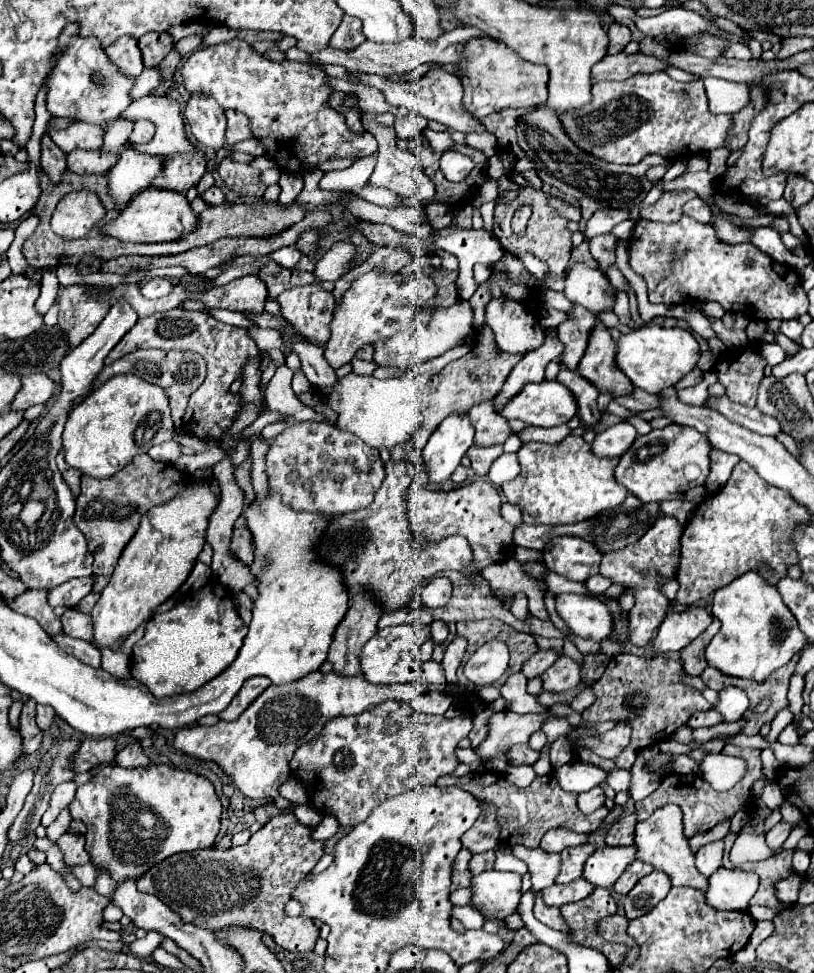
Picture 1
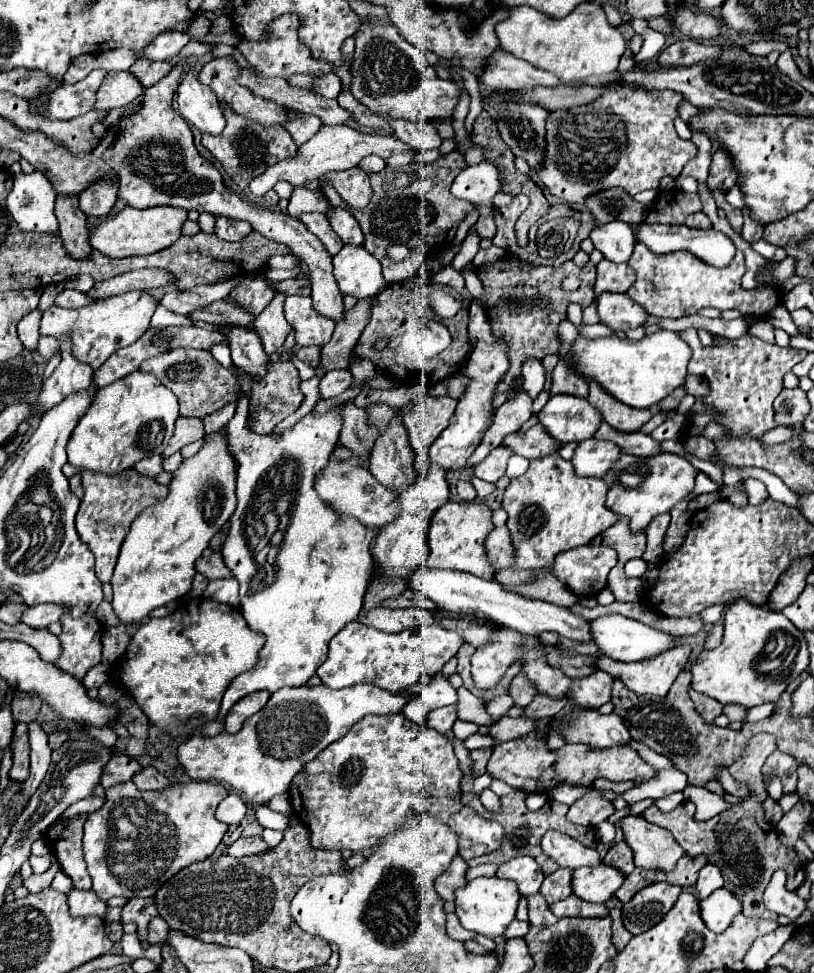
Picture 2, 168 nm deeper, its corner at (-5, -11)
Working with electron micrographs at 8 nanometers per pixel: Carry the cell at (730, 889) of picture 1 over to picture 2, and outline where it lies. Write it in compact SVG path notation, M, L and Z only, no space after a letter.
M718 888L712 896L708 896L706 900L700 900L700 908L702 908L700 912L702 920L716 934L724 932L732 924L734 916L742 912L740 898L736 898L726 888Z

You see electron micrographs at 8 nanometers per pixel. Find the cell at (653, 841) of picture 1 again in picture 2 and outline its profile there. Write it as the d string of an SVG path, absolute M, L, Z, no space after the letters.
M626 816L622 820L622 830L634 852L634 864L638 868L672 872L676 862L684 856L684 850L676 844L672 832L666 832L666 828L660 828L658 824L646 822L642 816Z

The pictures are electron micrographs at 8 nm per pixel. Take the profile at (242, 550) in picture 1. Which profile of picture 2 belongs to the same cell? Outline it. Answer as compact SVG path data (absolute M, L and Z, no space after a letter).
M214 548L214 554L210 558L200 558L196 562L196 570L208 576L210 580L216 578L234 578L232 572L228 572L228 566L224 564L224 558L220 558L220 548Z

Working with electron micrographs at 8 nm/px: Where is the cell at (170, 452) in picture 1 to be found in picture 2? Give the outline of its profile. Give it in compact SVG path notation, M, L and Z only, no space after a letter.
M156 454L156 456L150 456L150 458L146 458L146 460L140 460L138 464L134 464L134 468L136 468L140 474L144 474L144 476L158 476L158 474L164 472L162 462L164 462L164 456Z

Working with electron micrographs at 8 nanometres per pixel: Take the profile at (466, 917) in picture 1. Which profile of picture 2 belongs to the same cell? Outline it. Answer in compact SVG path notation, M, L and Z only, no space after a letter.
M448 914L446 932L448 932L448 936L450 936L450 938L460 940L460 942L464 942L464 940L474 940L474 938L476 938L476 934L474 934L474 932L468 932L468 930L460 924L460 920L456 920L456 916L454 916L454 914Z

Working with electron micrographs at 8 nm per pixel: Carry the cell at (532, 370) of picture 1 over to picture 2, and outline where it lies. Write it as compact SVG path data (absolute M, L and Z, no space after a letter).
M518 388L514 398L506 400L494 412L492 428L488 428L480 448L476 448L476 452L472 454L472 458L468 460L466 466L470 468L470 466L482 462L488 456L488 452L492 452L496 446L500 446L500 442L506 434L520 430L520 426L532 416L532 404L534 404L534 400L528 396L528 392L524 392L524 388Z

